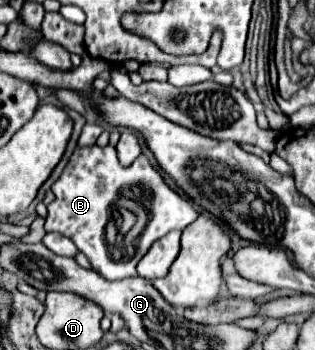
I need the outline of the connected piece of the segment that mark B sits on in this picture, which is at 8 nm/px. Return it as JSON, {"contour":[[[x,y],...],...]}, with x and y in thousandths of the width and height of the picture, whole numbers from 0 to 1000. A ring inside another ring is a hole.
{"contour":[[[279,417],[279,423],[235,423],[197,503],[165,526],[171,571],[152,583],[146,617],[146,663],[190,663],[197,674],[222,680],[241,709],[273,726],[292,766],[343,800],[387,800],[432,783],[432,754],[470,720],[470,709],[533,669],[540,657],[584,657],[616,623],[629,617],[616,577],[559,554],[521,509],[489,486],[463,446],[438,446],[425,469],[381,474],[368,451],[368,429],[356,417]],[[432,543],[432,571],[470,571],[470,629],[425,686],[413,709],[400,709],[400,669],[381,663],[387,617],[368,600],[375,577],[406,560],[406,549]],[[349,634],[349,674],[337,669]]]}

